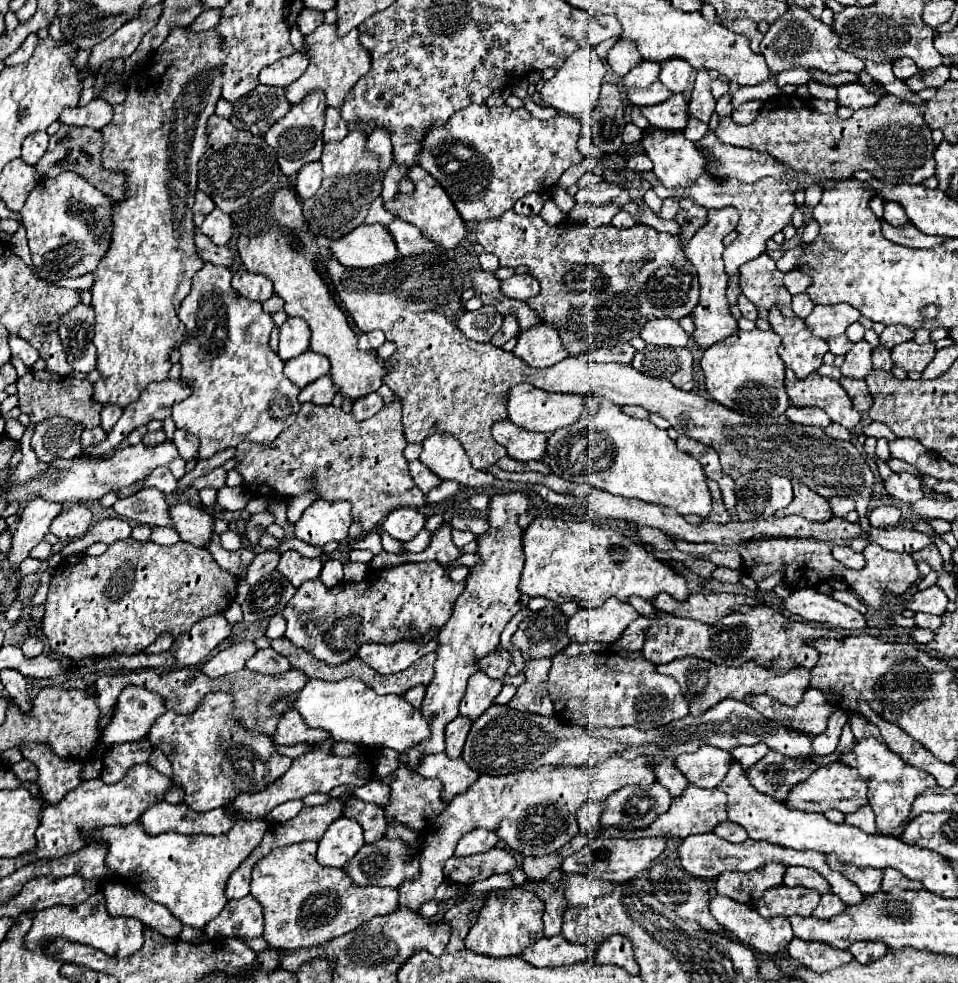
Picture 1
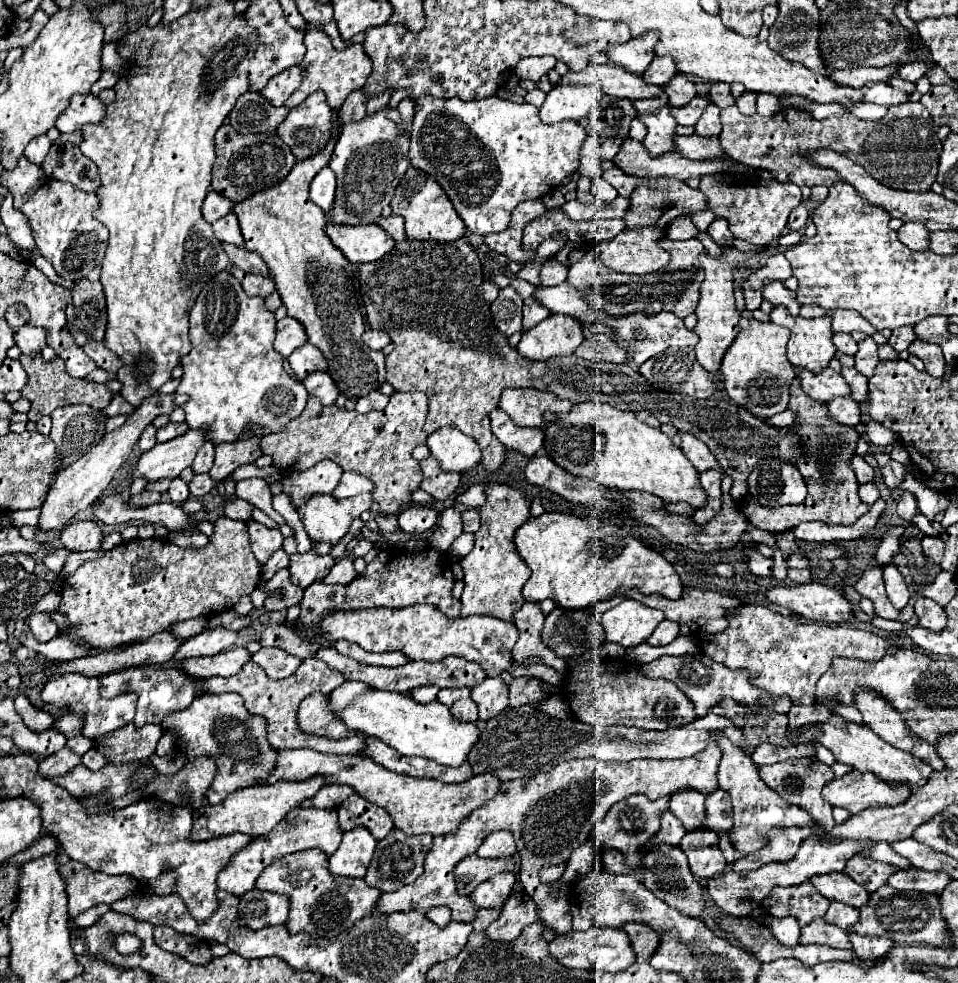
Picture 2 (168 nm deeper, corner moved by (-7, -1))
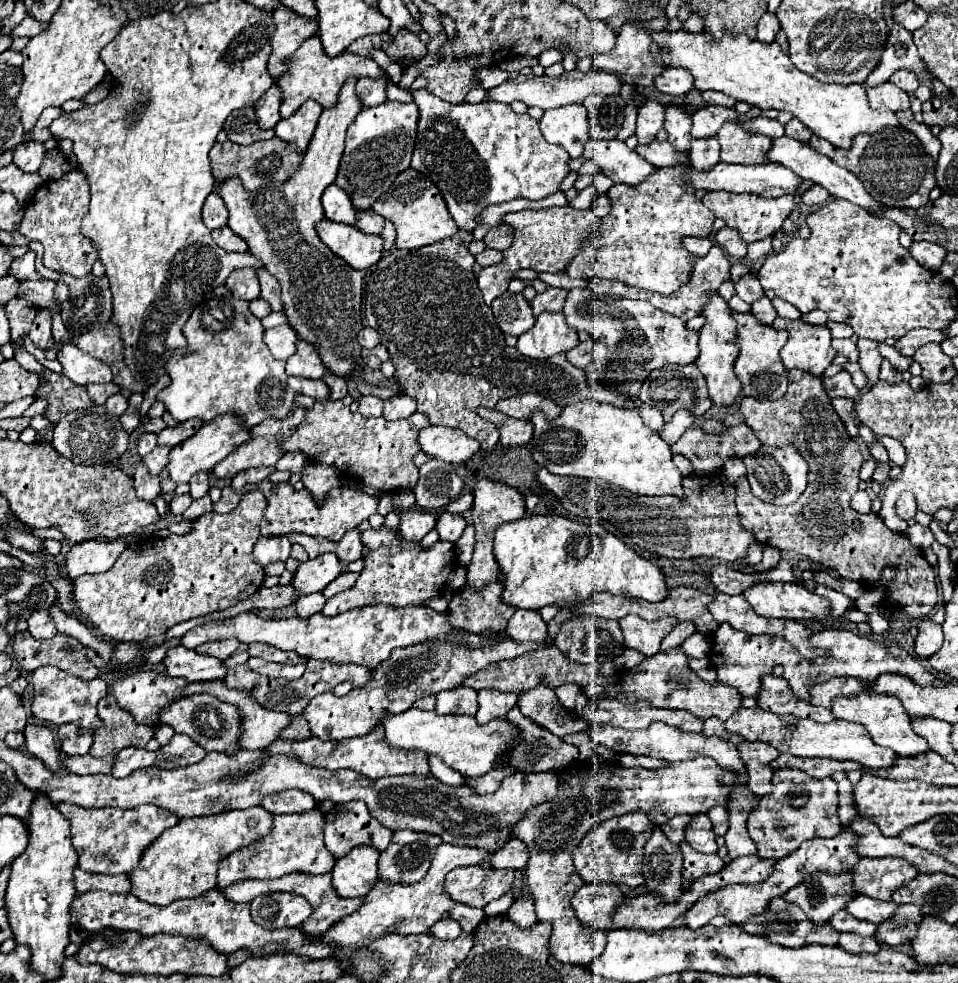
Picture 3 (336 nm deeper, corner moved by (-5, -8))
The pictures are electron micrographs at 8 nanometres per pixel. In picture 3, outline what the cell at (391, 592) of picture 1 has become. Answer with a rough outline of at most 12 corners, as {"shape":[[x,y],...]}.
{"shape":[[385,528],[361,532],[371,550],[353,588],[325,616],[377,604],[421,606],[441,596],[455,546],[425,550]]}

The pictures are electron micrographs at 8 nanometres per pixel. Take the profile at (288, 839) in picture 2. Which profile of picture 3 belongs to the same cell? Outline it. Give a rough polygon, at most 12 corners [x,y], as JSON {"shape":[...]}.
{"shape":[[279,814],[273,832],[219,864],[217,888],[325,874],[325,814]]}

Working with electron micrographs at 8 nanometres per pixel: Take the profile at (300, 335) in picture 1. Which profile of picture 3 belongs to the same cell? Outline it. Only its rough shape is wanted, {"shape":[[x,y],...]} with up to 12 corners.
{"shape":[[287,324],[265,330],[265,344],[277,360],[297,350],[295,330]]}

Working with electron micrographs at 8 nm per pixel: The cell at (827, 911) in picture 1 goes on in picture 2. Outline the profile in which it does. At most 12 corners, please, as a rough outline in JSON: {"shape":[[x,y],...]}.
{"shape":[[837,903],[825,915],[827,923],[849,929],[859,919],[855,907]]}

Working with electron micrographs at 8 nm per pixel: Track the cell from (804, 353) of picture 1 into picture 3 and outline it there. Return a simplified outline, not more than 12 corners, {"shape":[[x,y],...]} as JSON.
{"shape":[[779,316],[785,368],[823,376],[837,356],[829,328]]}

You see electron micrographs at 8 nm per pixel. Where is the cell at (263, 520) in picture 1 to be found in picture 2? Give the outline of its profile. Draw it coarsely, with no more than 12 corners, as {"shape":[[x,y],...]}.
{"shape":[[319,461],[281,483],[295,507],[313,493],[333,493],[341,467]]}

